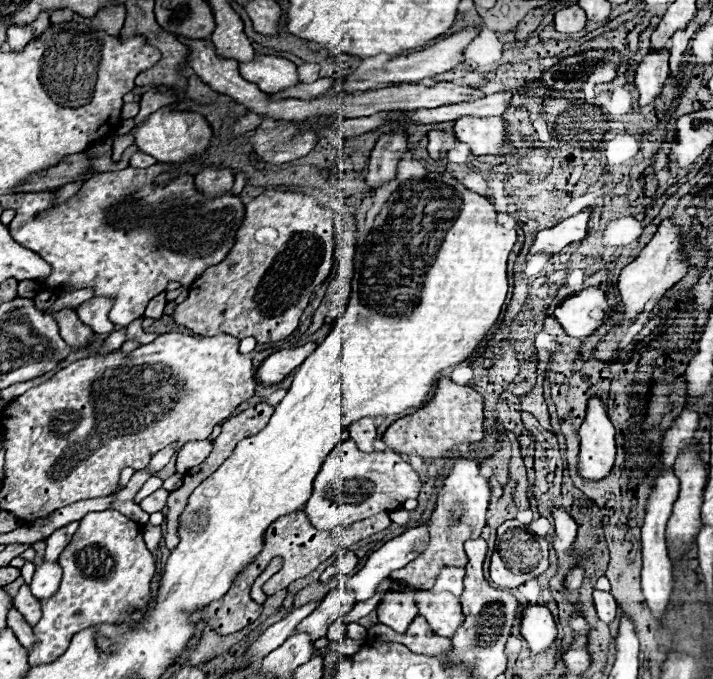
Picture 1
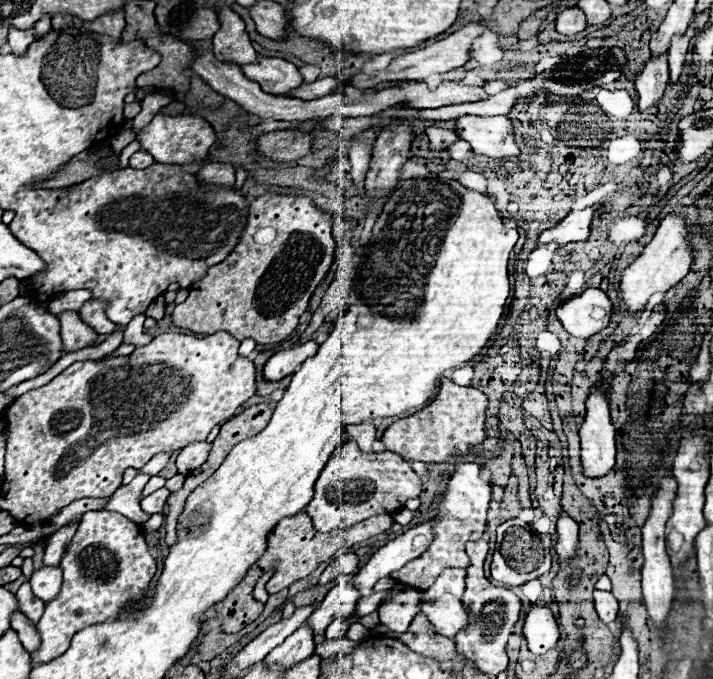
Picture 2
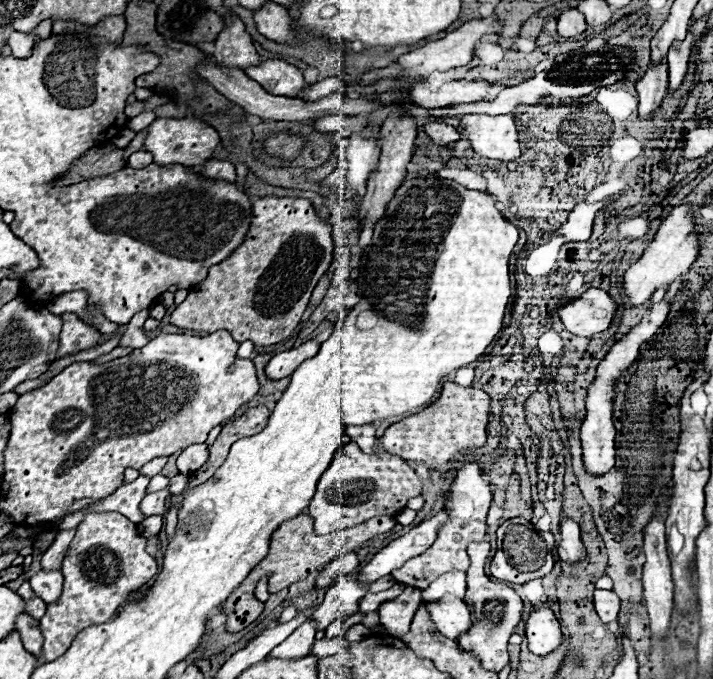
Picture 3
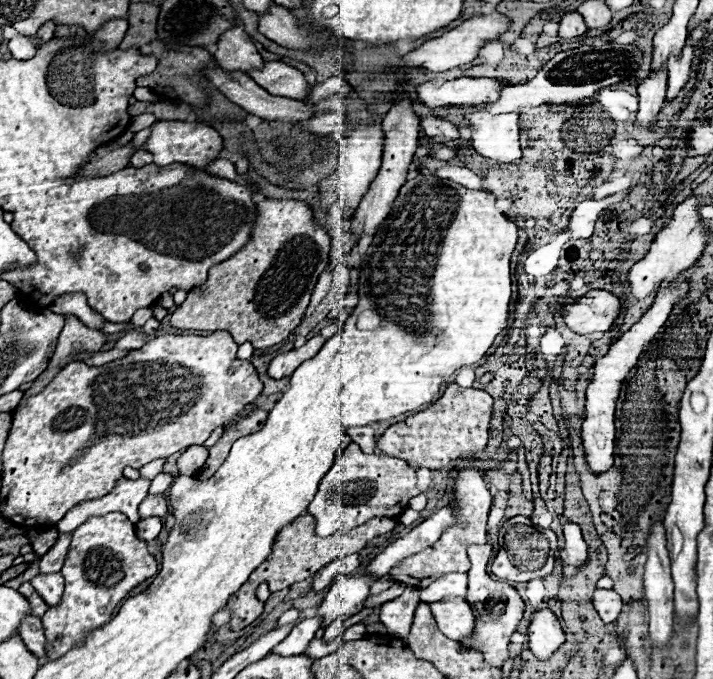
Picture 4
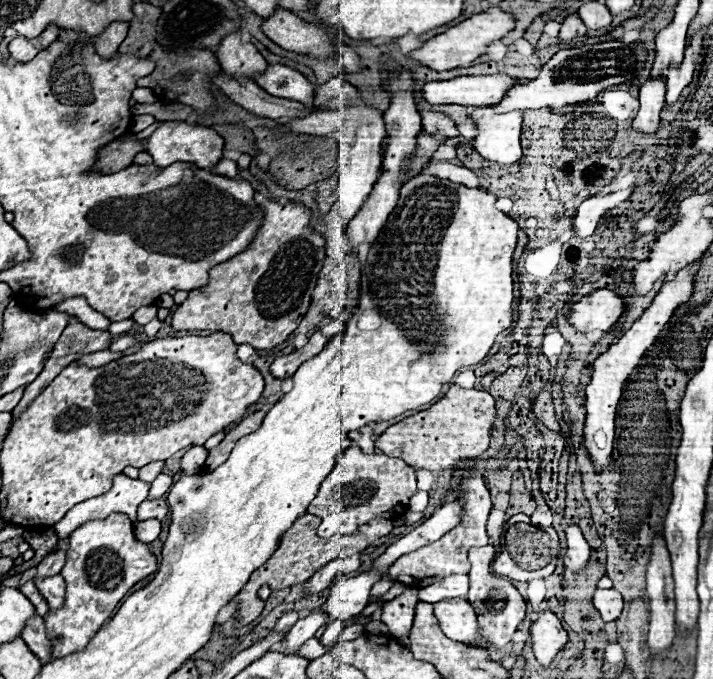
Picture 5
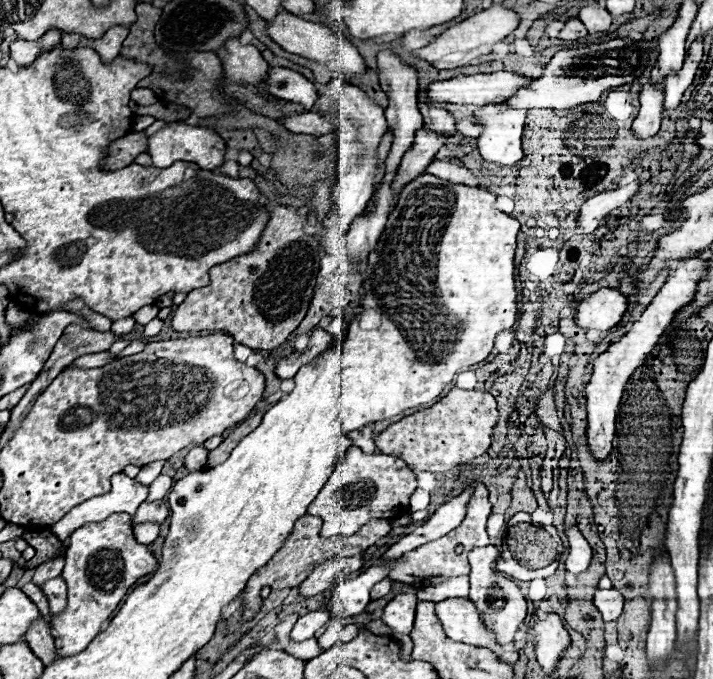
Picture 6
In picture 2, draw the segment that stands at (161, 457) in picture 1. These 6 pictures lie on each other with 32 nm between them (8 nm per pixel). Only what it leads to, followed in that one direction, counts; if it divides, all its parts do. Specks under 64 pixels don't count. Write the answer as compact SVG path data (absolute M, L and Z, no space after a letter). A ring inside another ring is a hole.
M158 454L158 456L154 456L154 458L142 468L142 472L148 474L148 476L156 476L156 474L168 464L168 458L170 458L170 454Z

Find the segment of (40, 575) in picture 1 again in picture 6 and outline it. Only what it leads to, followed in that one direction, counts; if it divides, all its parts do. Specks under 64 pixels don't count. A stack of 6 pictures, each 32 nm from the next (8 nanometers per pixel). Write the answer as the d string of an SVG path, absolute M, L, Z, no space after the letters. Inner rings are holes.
M58 576L40 586L50 602L50 614L58 616L66 608L66 582Z

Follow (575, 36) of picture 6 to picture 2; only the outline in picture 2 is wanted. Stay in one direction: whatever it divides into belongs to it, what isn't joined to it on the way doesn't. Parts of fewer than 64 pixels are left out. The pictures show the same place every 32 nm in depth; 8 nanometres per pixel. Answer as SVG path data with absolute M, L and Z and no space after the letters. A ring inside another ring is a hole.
M566 8L556 16L556 30L564 36L574 36L578 32L582 32L586 28L586 18L582 14L582 10L574 8Z

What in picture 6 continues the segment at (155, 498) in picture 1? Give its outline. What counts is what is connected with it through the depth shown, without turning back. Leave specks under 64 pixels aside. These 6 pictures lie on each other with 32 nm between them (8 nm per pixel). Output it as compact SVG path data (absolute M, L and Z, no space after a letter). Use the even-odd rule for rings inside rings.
M156 500L156 502L142 502L138 512L132 516L132 526L138 524L146 524L146 522L156 522L162 524L170 514L170 506L164 500Z

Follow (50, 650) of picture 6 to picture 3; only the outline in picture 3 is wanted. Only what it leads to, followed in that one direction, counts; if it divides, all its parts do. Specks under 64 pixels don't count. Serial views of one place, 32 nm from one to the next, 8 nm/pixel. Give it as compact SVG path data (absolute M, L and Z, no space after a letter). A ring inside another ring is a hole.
M22 614L16 620L16 630L24 642L24 648L28 652L32 652L34 656L38 656L42 652L42 644L44 644L44 638L40 632L40 622L30 618L28 614Z

